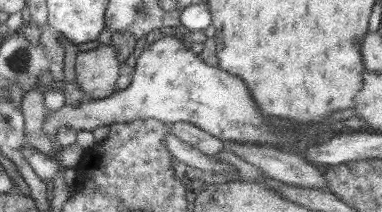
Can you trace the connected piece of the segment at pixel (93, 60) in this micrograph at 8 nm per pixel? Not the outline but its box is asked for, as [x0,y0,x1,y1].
[74,43,120,99]

